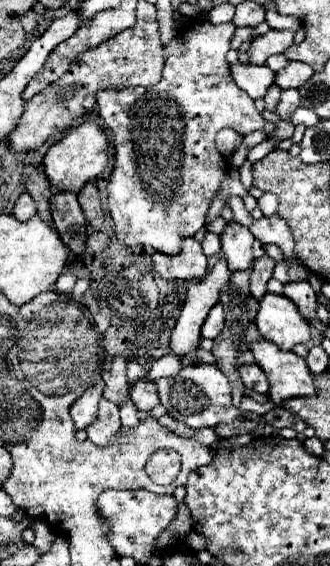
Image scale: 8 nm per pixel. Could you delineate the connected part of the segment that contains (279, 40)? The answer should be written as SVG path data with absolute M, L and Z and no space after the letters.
M269 29L265 35L257 37L247 55L249 55L249 61L253 65L265 65L267 57L275 55L275 53L285 53L285 49L293 43L293 31L277 31L277 29Z

